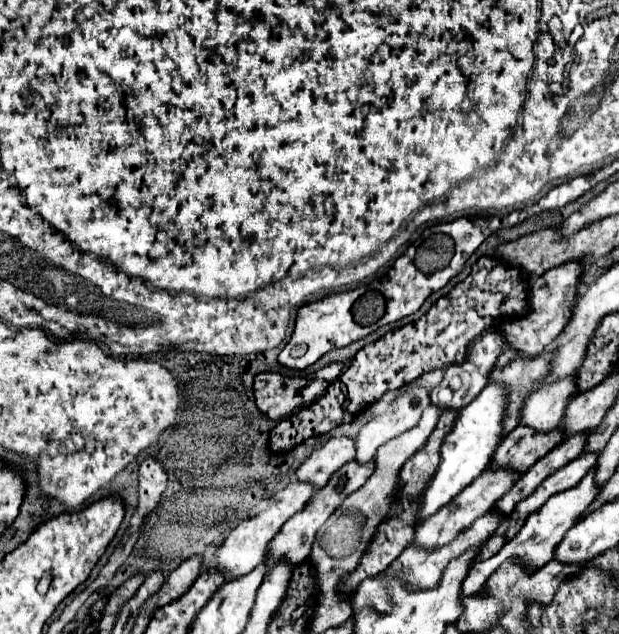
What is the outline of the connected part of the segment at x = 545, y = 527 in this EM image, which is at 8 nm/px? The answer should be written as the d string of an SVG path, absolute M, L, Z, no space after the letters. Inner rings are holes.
M591 468L589 474L585 474L585 478L577 486L551 496L537 512L533 512L527 518L523 528L519 530L519 534L515 538L511 538L495 556L491 556L485 562L477 562L471 570L471 574L467 576L467 580L463 582L463 596L479 594L483 590L489 574L493 574L507 558L519 558L527 570L537 570L537 566L543 566L545 562L553 560L553 550L557 548L557 542L561 542L561 538L565 538L565 530L569 530L569 526L573 526L581 520L583 512L589 508L589 504L601 492L601 486L597 486L597 482L593 482L593 470L595 468Z

